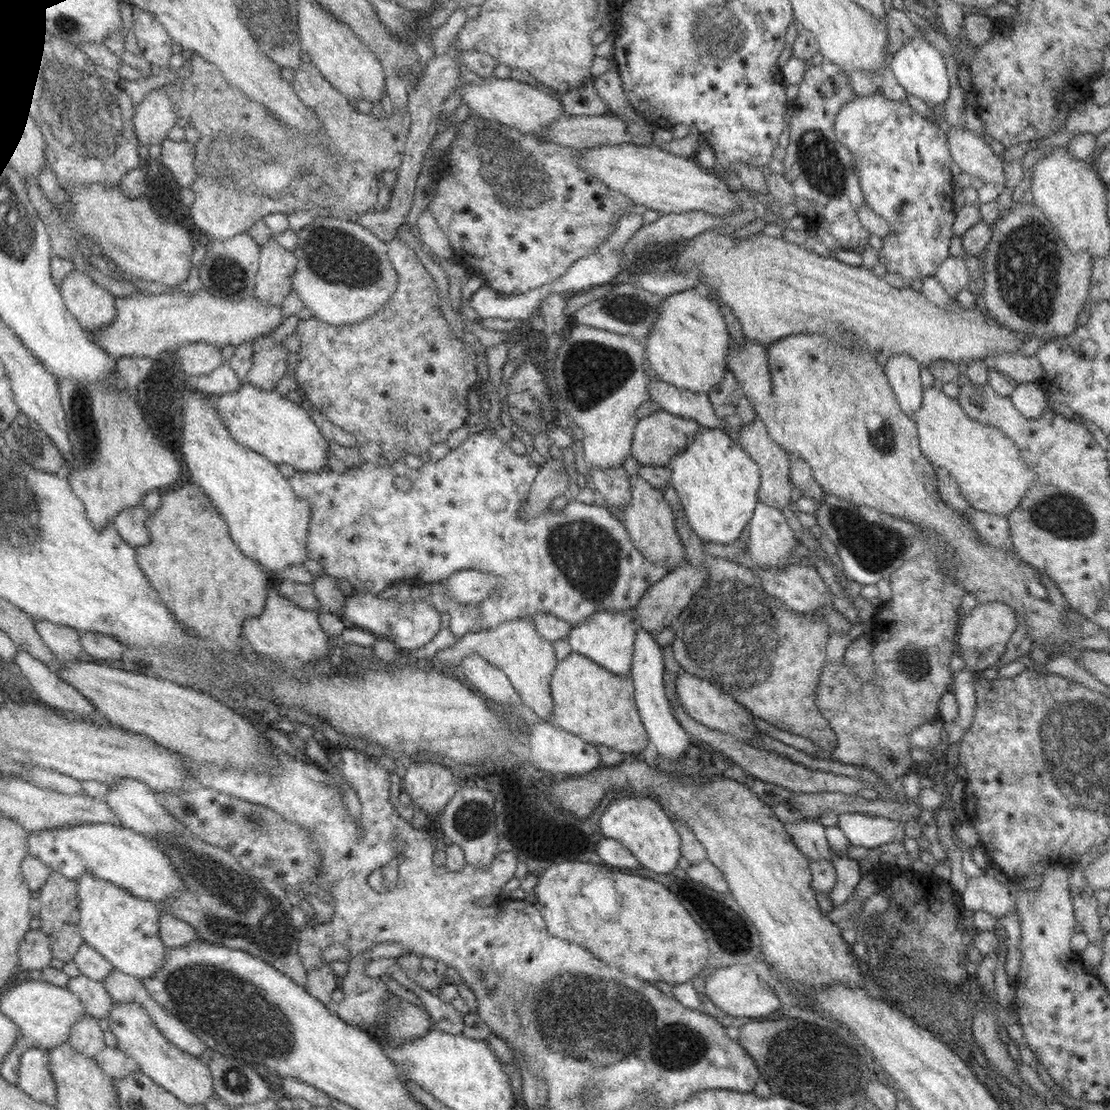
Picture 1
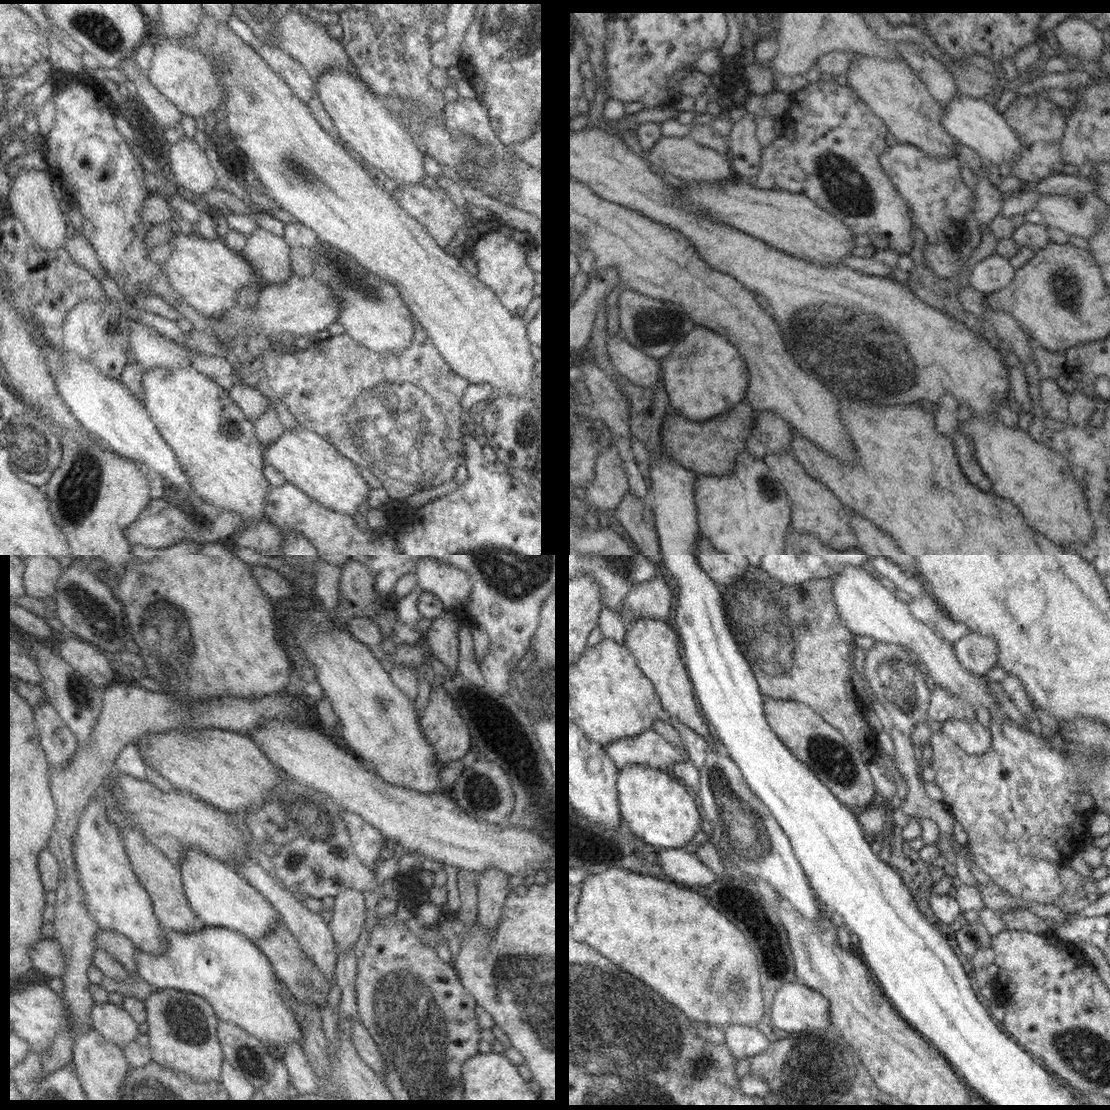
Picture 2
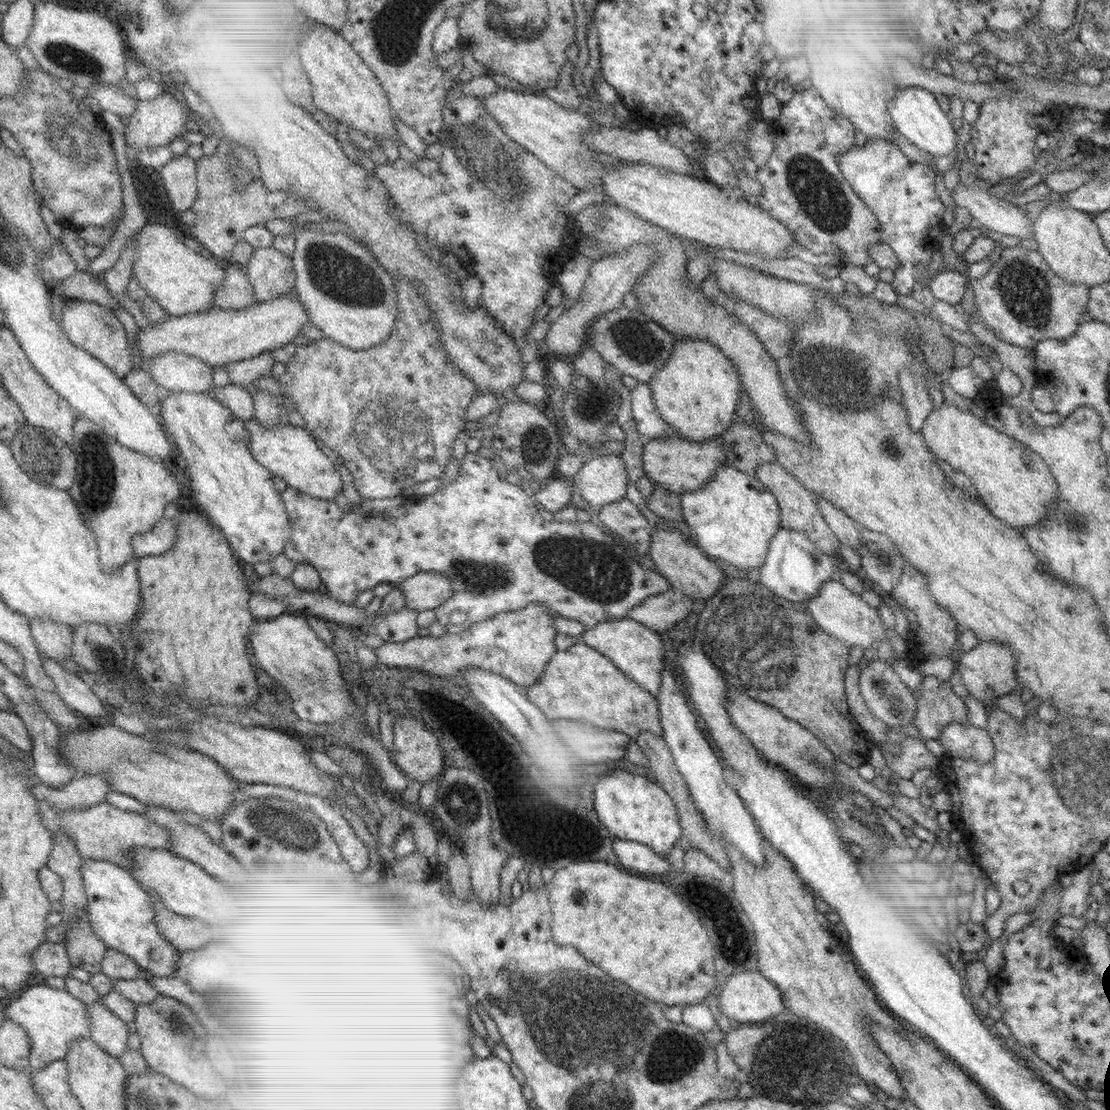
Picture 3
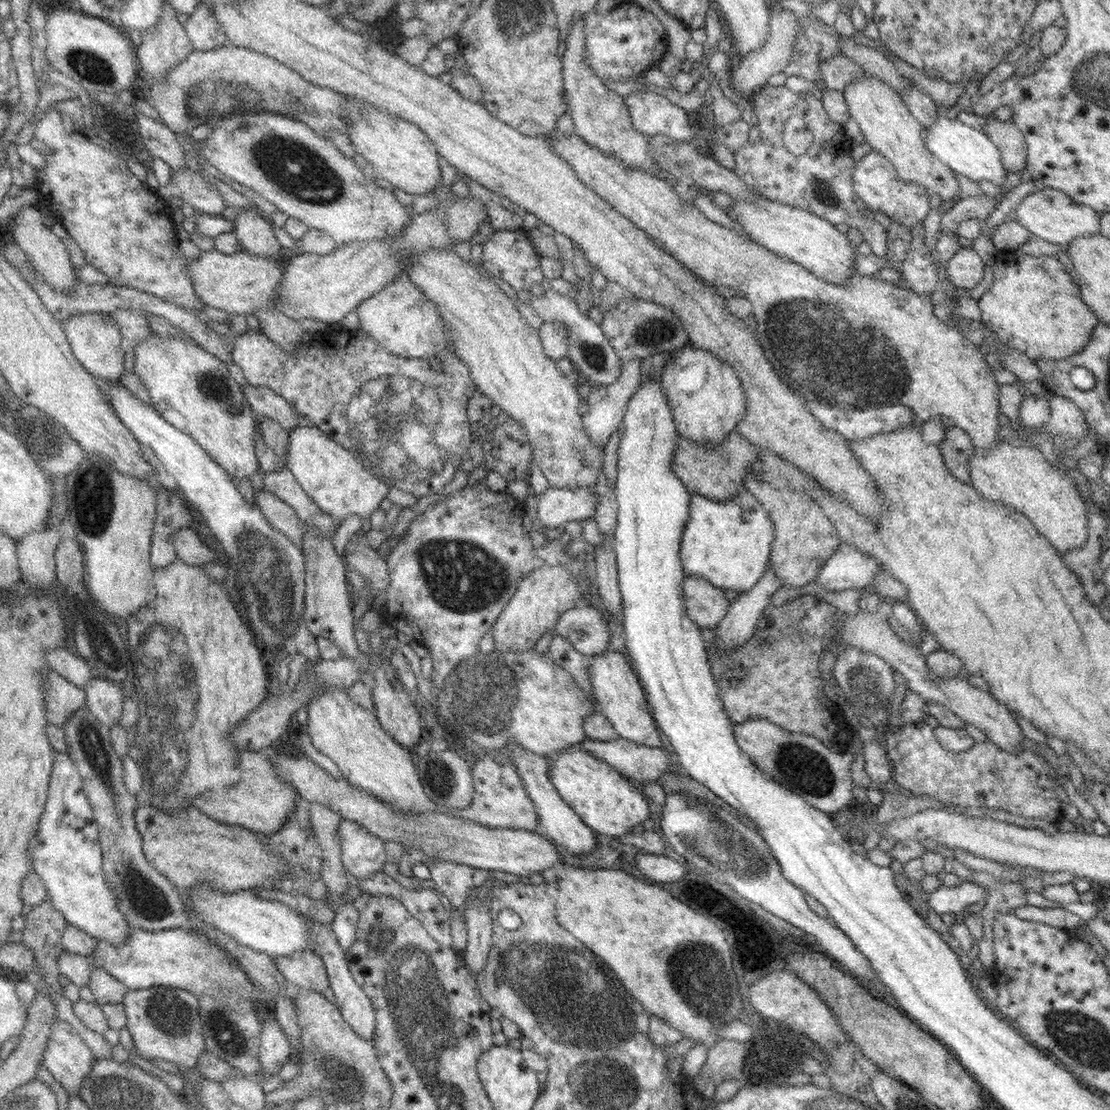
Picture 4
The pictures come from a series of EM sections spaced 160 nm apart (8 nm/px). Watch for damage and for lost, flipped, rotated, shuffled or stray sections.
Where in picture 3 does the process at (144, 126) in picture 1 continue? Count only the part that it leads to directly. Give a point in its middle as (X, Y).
(159, 122)

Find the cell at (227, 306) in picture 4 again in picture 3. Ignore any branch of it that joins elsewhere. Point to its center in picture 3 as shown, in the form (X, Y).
(183, 281)

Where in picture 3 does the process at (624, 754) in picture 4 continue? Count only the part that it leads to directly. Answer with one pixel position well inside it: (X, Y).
(591, 745)

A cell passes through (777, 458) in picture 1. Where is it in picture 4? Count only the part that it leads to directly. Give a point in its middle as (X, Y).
(804, 543)

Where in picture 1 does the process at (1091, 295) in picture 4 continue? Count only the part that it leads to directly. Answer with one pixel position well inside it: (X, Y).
(1073, 196)

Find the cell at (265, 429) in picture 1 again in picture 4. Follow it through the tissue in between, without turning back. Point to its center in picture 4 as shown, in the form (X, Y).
(335, 479)

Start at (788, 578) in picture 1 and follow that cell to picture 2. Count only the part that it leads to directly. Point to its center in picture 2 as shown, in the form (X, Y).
(863, 605)

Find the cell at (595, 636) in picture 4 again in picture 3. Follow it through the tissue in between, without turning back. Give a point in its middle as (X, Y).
(660, 613)

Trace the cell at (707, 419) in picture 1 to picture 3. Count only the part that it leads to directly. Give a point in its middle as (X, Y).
(651, 426)

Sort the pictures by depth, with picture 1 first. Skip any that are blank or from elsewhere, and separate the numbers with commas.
1, 3, 2, 4

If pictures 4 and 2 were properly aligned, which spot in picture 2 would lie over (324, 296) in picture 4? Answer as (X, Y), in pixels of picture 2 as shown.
(325, 301)

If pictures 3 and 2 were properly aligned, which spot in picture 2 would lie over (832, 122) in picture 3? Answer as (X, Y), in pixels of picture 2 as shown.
(856, 112)

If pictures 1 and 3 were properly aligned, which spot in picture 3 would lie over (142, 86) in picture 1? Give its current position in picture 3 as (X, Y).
(126, 109)

